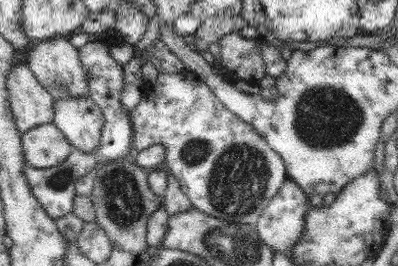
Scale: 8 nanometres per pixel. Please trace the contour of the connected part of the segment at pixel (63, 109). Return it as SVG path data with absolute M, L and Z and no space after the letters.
M89 96L56 100L52 123L64 134L74 150L91 152L100 143L103 113Z

